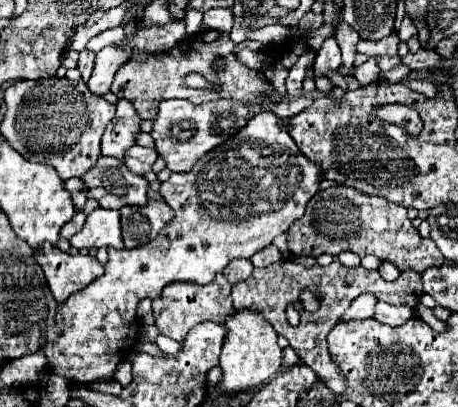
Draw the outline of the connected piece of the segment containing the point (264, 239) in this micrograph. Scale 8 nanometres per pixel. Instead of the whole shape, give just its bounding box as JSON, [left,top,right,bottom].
[42,112,324,384]

